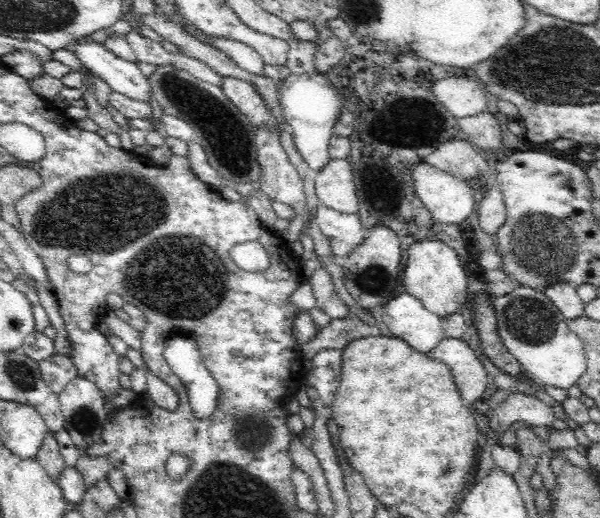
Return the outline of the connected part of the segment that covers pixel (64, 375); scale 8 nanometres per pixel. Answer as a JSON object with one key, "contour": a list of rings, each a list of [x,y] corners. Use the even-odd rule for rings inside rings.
{"contour":[[[54,353],[49,358],[40,360],[38,366],[44,382],[57,395],[67,387],[71,380],[78,377],[73,361],[63,354]]]}

